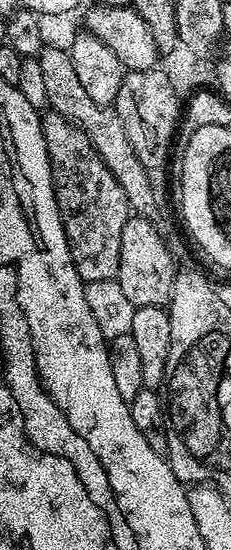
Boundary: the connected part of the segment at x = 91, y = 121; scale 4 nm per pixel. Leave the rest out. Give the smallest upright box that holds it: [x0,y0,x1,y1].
[37,45,158,218]

